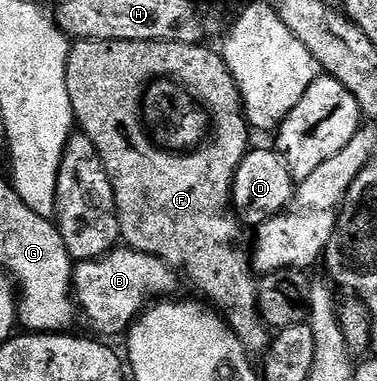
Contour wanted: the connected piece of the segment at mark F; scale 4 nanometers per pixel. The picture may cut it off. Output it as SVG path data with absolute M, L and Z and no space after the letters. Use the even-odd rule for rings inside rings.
M75 41L71 45L66 65L68 100L74 109L77 129L86 134L92 144L96 144L96 152L100 152L104 172L108 172L108 180L112 180L112 192L116 196L116 212L122 233L121 241L129 249L164 260L175 271L181 272L184 278L186 273L187 280L203 294L201 297L217 307L247 354L262 356L271 344L272 330L258 312L260 282L252 269L252 258L247 247L245 250L238 243L244 226L232 205L234 177L244 156L251 149L252 130L244 113L242 94L234 83L228 64L217 49L209 50L208 47L206 44L193 46L179 42ZM155 80L190 82L194 89L193 97L204 104L212 119L214 142L207 141L193 150L175 152L154 141L147 127L146 130L142 127L142 109L144 95L150 83Z

